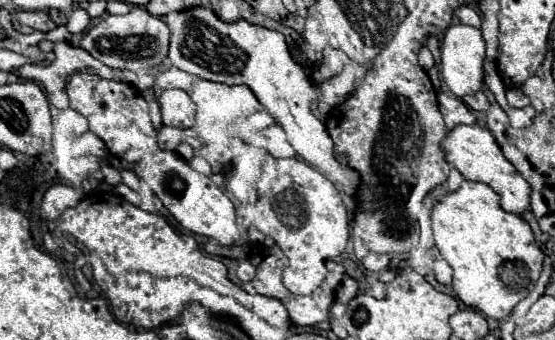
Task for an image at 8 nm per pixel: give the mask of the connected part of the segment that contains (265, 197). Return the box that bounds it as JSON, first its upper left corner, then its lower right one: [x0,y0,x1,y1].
[250,157,376,295]

